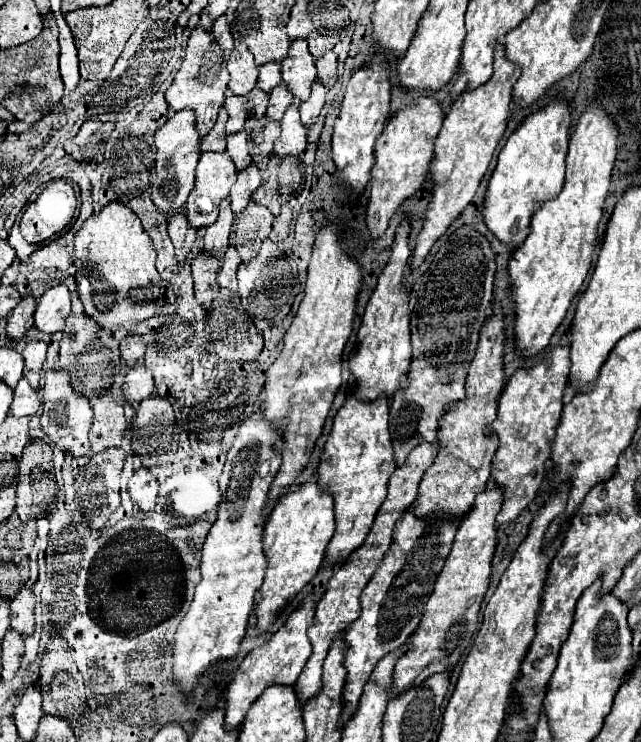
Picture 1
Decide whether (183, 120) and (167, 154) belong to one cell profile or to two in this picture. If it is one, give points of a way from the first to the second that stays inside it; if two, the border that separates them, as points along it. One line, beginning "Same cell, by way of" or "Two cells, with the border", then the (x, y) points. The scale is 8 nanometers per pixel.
Same cell, by way of (178, 137)

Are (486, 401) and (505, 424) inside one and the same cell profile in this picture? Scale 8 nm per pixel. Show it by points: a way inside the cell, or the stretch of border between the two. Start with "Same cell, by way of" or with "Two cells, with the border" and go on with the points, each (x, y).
Two cells, with the border (491, 483), (492, 459), (499, 445), (498, 438), (492, 433), (491, 426), (496, 420), (499, 398), (503, 393), (505, 385)

